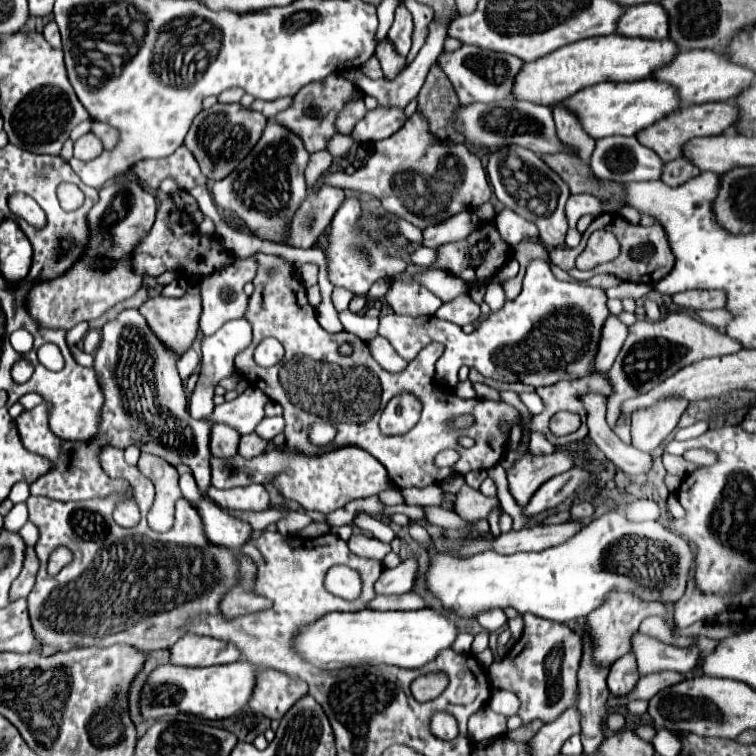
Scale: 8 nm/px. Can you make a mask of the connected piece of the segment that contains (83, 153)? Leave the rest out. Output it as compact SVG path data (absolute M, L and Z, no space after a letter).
M87 132L79 140L75 140L75 158L79 158L79 160L85 160L85 162L95 160L101 152L103 152L101 140L91 132Z

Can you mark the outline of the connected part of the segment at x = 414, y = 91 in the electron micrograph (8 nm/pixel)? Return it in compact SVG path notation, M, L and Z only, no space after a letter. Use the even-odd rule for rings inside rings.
M433 20L431 26L429 26L429 36L427 36L427 42L425 46L421 48L419 56L395 78L395 80L371 80L367 76L363 76L359 70L351 70L351 72L345 72L345 78L352 82L359 90L363 90L365 94L371 94L373 98L377 98L377 108L399 108L403 110L421 90L423 82L425 82L425 76L429 72L429 68L435 64L437 56L443 52L443 40L447 38L447 26L445 24L439 24L439 20Z

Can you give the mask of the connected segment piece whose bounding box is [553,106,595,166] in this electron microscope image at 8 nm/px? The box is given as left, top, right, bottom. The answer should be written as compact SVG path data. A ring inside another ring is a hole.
M555 106L553 118L555 118L555 128L557 128L559 140L563 140L563 144L571 144L571 148L575 148L575 152L579 152L577 158L589 166L589 158L591 158L595 140L583 132L579 120L567 108Z

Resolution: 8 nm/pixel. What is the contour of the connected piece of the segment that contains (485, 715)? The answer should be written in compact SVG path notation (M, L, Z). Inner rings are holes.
M483 706L469 720L469 738L473 742L479 742L491 736L501 736L505 732L507 732L507 718L493 712L489 706Z

